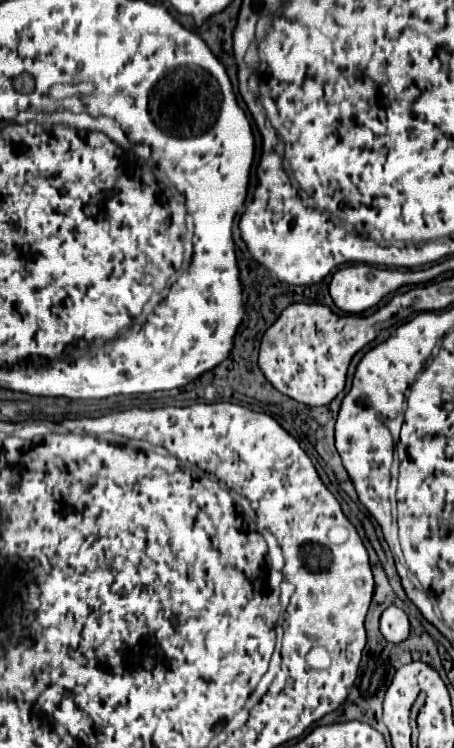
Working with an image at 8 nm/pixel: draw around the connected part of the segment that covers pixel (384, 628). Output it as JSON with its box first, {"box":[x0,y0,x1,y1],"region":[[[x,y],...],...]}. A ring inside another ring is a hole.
{"box":[380,606,410,642],"region":[[[388,606],[380,616],[380,632],[388,642],[402,642],[410,634],[408,616],[396,606]]]}

